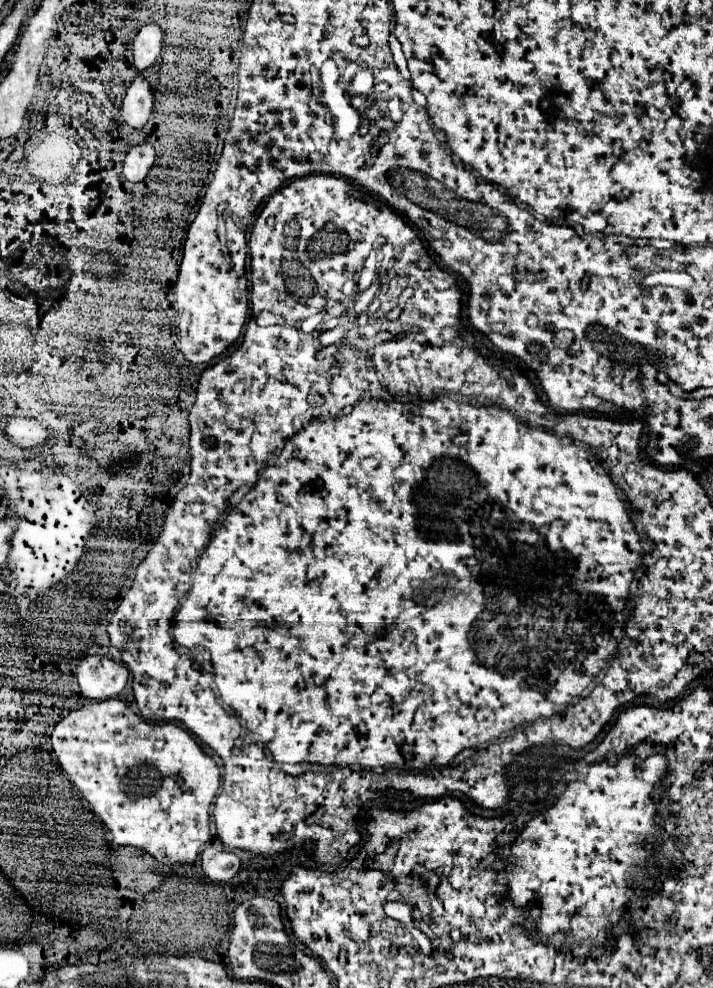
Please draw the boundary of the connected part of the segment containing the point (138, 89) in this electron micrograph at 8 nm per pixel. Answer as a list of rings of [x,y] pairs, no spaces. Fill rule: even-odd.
[[[138,75],[130,83],[120,111],[124,123],[128,123],[132,129],[142,129],[148,123],[154,111],[154,95],[148,81],[142,75]]]

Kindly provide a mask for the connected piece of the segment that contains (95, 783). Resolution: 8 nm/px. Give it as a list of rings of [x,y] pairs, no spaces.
[[[106,699],[100,703],[94,703],[90,707],[82,707],[78,711],[72,711],[70,715],[62,717],[54,729],[52,729],[52,749],[56,753],[56,758],[60,769],[64,769],[64,773],[70,781],[76,785],[76,789],[80,789],[80,793],[84,795],[84,799],[88,801],[88,805],[92,805],[92,811],[96,815],[100,815],[102,823],[110,829],[110,833],[114,835],[114,843],[116,845],[130,845],[130,847],[138,847],[146,853],[150,853],[154,859],[162,861],[162,863],[194,863],[202,851],[202,847],[210,841],[210,829],[208,829],[208,809],[213,804],[217,792],[220,788],[220,771],[218,765],[212,761],[212,757],[208,757],[198,745],[196,741],[182,731],[180,727],[172,725],[172,723],[152,723],[152,721],[144,721],[138,715],[134,715],[124,703],[120,703],[118,699]]]

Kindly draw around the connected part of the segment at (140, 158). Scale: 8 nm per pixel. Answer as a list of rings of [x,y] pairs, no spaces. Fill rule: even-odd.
[[[148,141],[142,143],[142,145],[132,147],[126,153],[126,159],[124,159],[124,177],[130,183],[144,181],[144,177],[150,171],[150,167],[154,165],[154,159],[156,159],[156,151]]]

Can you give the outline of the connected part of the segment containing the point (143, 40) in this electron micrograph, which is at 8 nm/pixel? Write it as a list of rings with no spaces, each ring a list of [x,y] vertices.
[[[144,25],[132,43],[132,51],[134,51],[134,67],[138,73],[152,67],[156,63],[156,57],[162,51],[160,27],[158,25]]]

